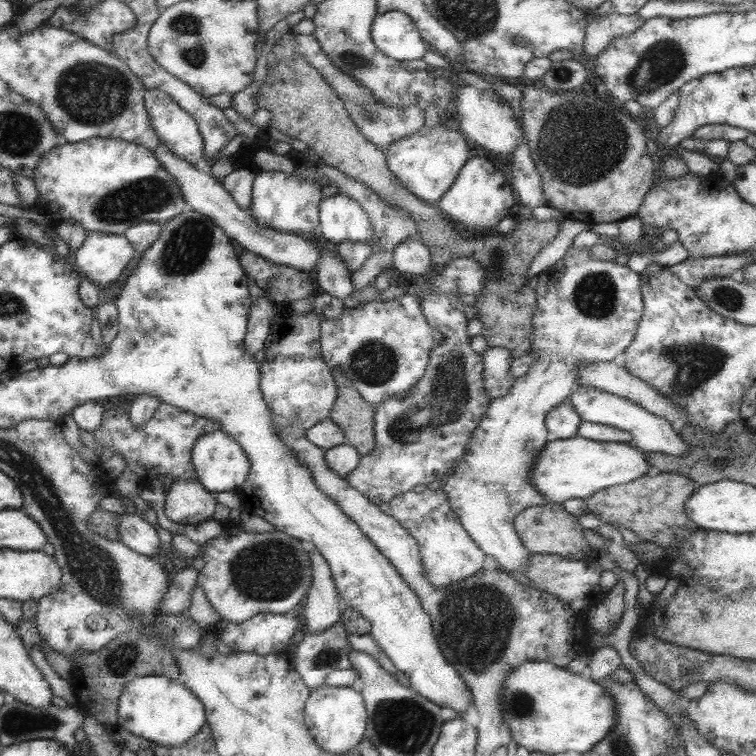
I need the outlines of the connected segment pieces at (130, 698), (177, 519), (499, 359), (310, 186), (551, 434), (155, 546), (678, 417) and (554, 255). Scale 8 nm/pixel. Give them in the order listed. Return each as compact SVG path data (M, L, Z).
M141 676L127 682L117 698L117 724L133 736L151 740L163 748L183 746L205 726L205 710L201 702L185 688L165 676Z
M181 478L165 494L165 516L175 524L195 526L211 520L215 504L217 500L197 480Z
M487 348L481 354L483 360L483 388L487 390L487 398L503 398L509 394L515 378L509 368L513 362L513 354L507 348Z
M257 170L251 186L251 218L259 228L269 228L281 234L311 234L317 236L319 230L319 204L321 204L321 186L315 182L297 180L283 172L263 172Z
M567 402L561 406L555 406L547 412L545 416L545 430L547 430L547 440L565 440L565 438L575 438L577 428L581 424L579 414L569 406Z
M117 514L117 536L119 542L137 554L143 554L151 558L153 554L161 552L159 540L157 540L157 530L153 524L145 522L139 518L139 514Z
M619 354L617 358L613 358L611 362L593 362L593 364L583 364L579 370L577 370L577 384L575 386L593 386L595 390L603 390L607 394L615 394L619 398L625 398L625 400L631 400L635 402L637 406L645 408L647 412L659 416L659 418L665 418L667 422L671 422L675 428L683 428L683 424L687 424L687 418L685 414L677 408L677 404L673 400L669 400L667 396L661 396L657 394L657 390L653 386L649 386L647 382L631 376L627 370L625 370L625 364L623 364L623 354Z
M569 218L561 220L559 232L555 234L555 240L549 242L547 246L543 246L543 248L539 250L539 254L533 258L531 266L527 268L527 276L529 276L529 278L539 276L543 270L547 270L547 268L551 268L553 264L557 264L557 262L565 256L565 252L573 246L573 238L575 238L579 232L587 230L587 228L591 228L591 226L585 226L585 224L575 222L575 220L569 220Z

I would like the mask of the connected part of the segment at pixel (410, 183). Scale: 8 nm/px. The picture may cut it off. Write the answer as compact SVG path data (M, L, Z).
M439 122L431 128L423 126L415 134L409 134L399 142L391 142L391 146L387 146L383 152L385 152L387 170L397 178L397 182L409 194L429 204L439 202L439 198L443 198L443 194L457 178L463 164L469 162L469 154L467 154L469 146L465 136L461 136L455 126L445 122Z

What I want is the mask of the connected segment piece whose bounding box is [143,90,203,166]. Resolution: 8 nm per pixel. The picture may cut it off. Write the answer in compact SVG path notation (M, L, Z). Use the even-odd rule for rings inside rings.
M145 90L143 94L145 100L145 110L149 116L149 126L155 130L157 138L161 140L161 146L165 146L175 158L181 158L193 166L199 166L203 160L203 138L199 134L197 122L191 114L181 110L165 92L161 90Z

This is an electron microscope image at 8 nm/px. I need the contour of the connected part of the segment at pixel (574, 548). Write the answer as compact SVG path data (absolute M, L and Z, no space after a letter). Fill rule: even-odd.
M543 504L543 506L529 506L523 512L519 512L513 518L515 532L519 534L519 540L523 542L523 548L529 554L541 554L541 556L559 556L567 560L593 560L597 552L593 552L591 546L583 540L583 528L579 526L577 518L563 510L561 504Z

